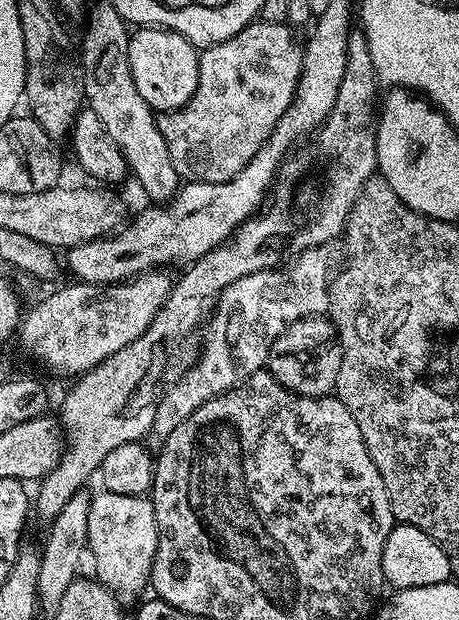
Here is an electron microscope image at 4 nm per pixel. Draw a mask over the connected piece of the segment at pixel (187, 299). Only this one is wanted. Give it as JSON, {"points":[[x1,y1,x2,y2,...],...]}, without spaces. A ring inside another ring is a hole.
{"points":[[361,29,351,30,348,37,348,59,344,65,344,79,340,81,340,89,336,93,336,103,328,113,325,121,301,145,295,146,290,154,282,160,281,167,274,180,268,202,257,215,245,219,230,236,228,242,200,257,185,268,186,271,170,288,168,301,156,313,152,325,132,341,132,345,124,345,120,353,112,353,100,365,77,376,70,387,70,392,62,399,62,415,60,426,64,432,64,446,58,463,37,484,38,495,33,496,32,507,43,521,49,521,72,501,77,491,87,486,90,474,97,472,102,466,104,457,112,453,119,445,137,443,151,434,154,425,154,404,159,394,158,382,162,379,162,371,158,368,158,359,170,355,182,343,185,335,190,335,198,326,207,322,214,310,220,293,232,285,240,277,248,277,257,271,272,271,289,264,308,249,330,245,334,238,341,236,346,229,346,218,352,213,352,205,356,205,356,197,360,197,362,187,368,180,375,178,378,170,376,157,376,104,380,99,378,74,372,65,372,53,366,44,366,33]]}

